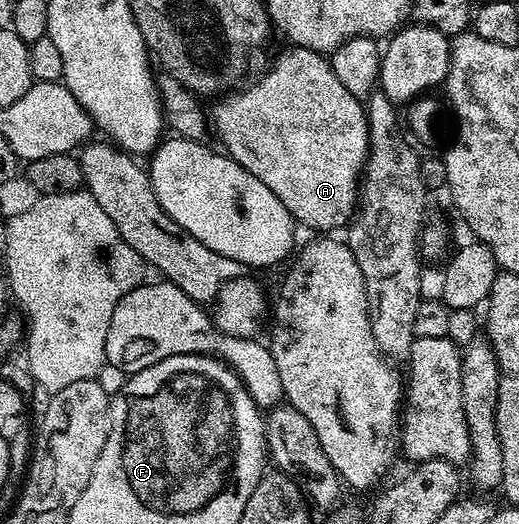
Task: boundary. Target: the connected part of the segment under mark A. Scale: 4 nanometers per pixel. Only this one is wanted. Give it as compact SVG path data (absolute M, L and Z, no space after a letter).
M289 45L287 49L273 60L272 67L257 82L250 83L248 87L245 85L235 92L225 93L219 100L213 101L216 103L213 104L212 110L210 109L210 126L214 134L220 137L221 144L219 143L219 145L226 151L228 157L232 158L242 168L246 168L254 178L262 180L264 187L274 196L278 196L281 207L287 210L295 221L297 218L302 225L309 226L312 230L320 230L316 232L336 232L332 230L338 229L339 226L341 228L347 227L351 223L358 209L358 191L362 186L364 163L368 161L368 115L366 106L361 99L360 102L356 99L359 97L353 91L348 90L346 84L342 84L342 80L338 80L331 61L325 55L301 46Z

